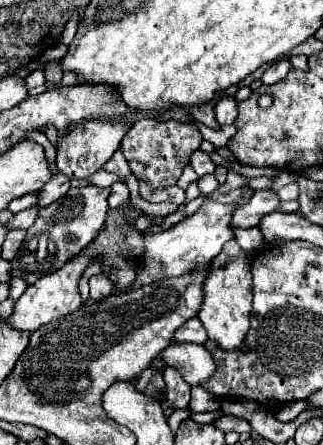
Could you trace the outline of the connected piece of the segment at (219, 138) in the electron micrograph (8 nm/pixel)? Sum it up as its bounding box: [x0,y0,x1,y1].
[199,124,237,148]

